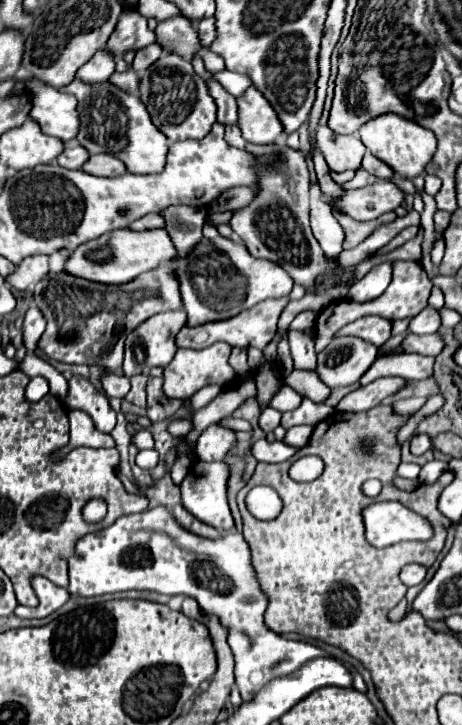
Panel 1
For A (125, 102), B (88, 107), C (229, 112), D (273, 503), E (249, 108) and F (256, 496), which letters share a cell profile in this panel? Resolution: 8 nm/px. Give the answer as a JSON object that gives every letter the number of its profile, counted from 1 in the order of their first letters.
{"A":1,"B":1,"C":2,"D":3,"E":4,"F":3}

